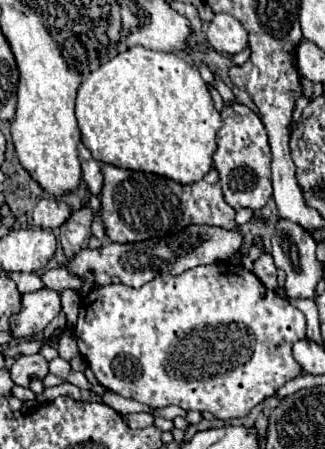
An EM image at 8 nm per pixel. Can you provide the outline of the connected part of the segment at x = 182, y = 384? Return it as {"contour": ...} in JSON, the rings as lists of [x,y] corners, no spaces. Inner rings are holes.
{"contour":[[[223,262],[223,264],[209,264],[209,266],[199,266],[193,270],[187,270],[179,276],[157,276],[155,280],[147,282],[141,288],[127,288],[125,284],[109,284],[103,288],[95,288],[95,292],[89,292],[81,300],[81,310],[79,310],[79,320],[73,330],[77,346],[81,356],[87,360],[89,368],[93,370],[95,378],[99,384],[103,384],[107,390],[121,394],[125,398],[135,398],[137,402],[149,404],[153,408],[165,408],[171,404],[177,404],[185,410],[199,410],[199,412],[211,412],[219,420],[233,420],[233,418],[243,418],[247,416],[257,404],[261,404],[265,398],[271,398],[285,382],[301,376],[301,366],[295,362],[291,348],[295,342],[305,338],[305,316],[299,308],[283,300],[275,290],[269,290],[259,282],[259,278],[245,270],[239,264]]]}

